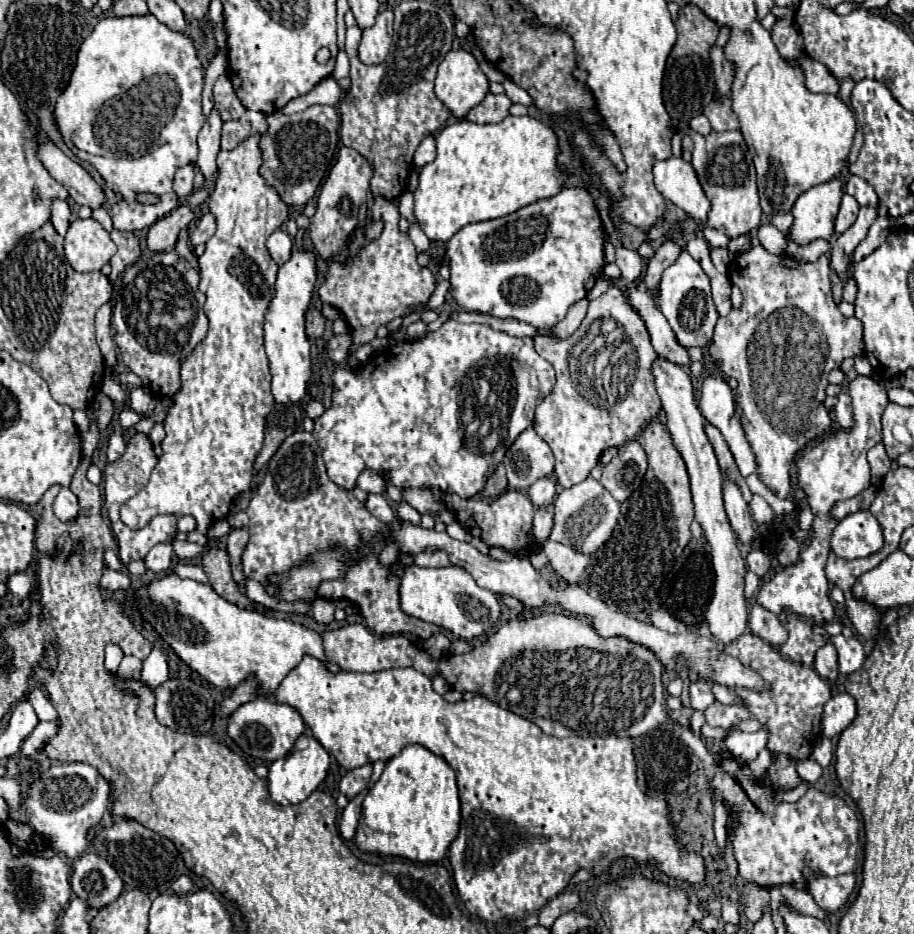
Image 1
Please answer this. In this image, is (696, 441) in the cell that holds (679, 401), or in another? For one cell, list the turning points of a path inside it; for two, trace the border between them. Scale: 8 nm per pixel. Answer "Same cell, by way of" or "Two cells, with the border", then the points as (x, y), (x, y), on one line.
Same cell, by way of (693, 432)

